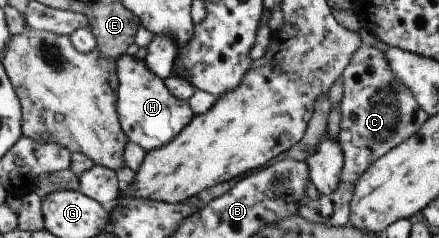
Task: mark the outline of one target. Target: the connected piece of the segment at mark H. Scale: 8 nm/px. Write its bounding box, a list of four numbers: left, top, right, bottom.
[115,54,195,151]

